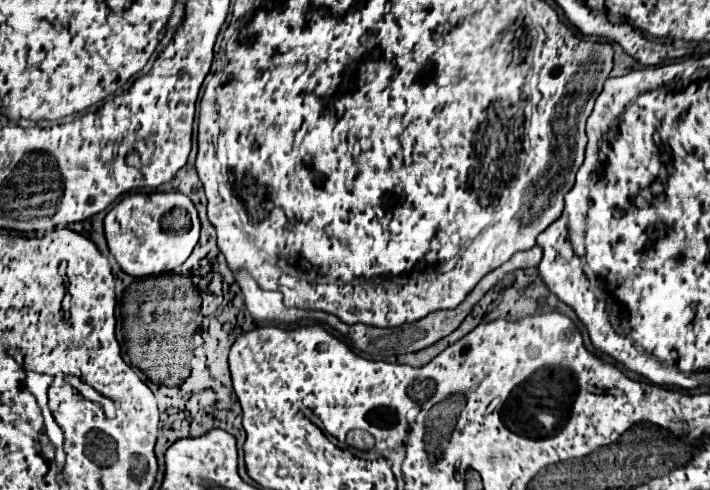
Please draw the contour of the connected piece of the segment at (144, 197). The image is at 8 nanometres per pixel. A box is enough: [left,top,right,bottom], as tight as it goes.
[104,192,200,278]

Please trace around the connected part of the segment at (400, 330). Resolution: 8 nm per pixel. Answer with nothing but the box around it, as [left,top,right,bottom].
[348,246,542,356]

